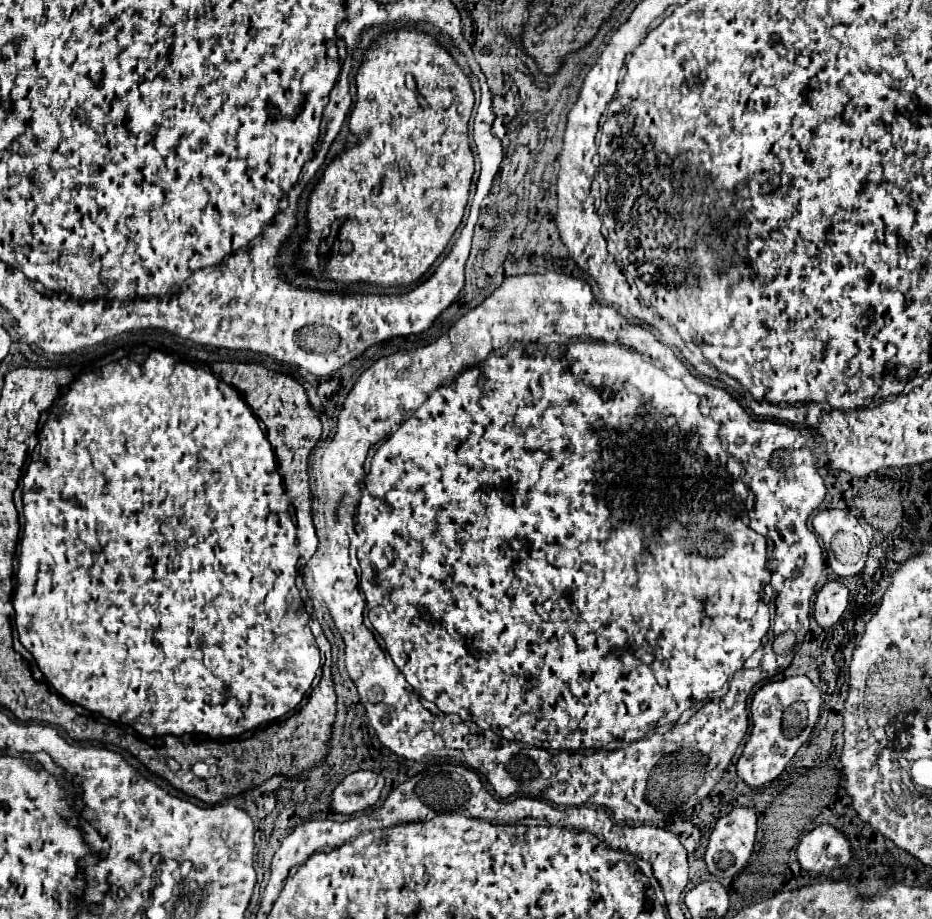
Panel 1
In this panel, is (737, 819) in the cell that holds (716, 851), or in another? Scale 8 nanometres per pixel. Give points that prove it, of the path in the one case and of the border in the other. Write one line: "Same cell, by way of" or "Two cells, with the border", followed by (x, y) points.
Same cell, by way of (722, 822)

